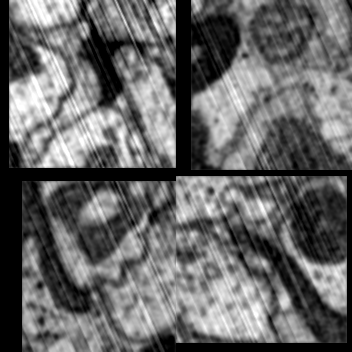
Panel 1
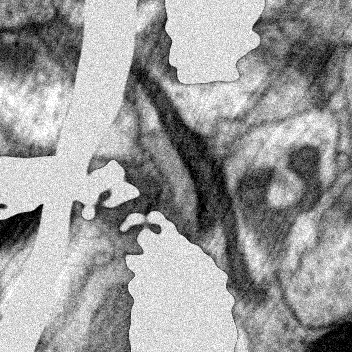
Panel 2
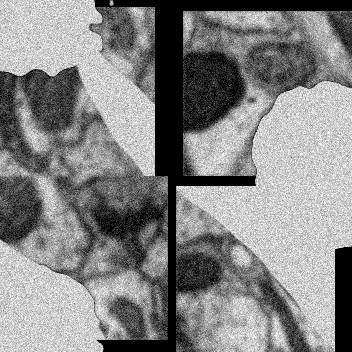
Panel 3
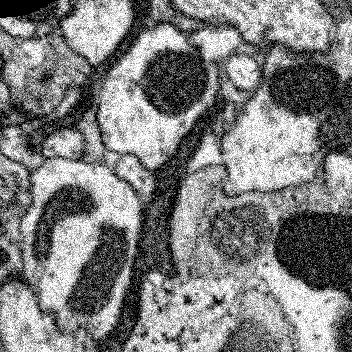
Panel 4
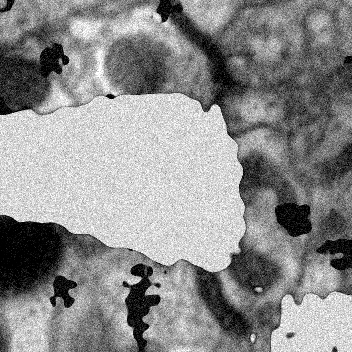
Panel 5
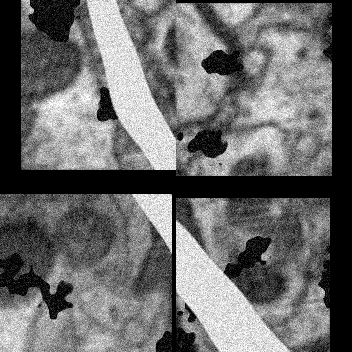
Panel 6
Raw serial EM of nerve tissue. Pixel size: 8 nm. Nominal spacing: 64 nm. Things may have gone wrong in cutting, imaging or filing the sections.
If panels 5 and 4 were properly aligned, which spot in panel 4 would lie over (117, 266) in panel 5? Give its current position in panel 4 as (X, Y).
(219, 281)

